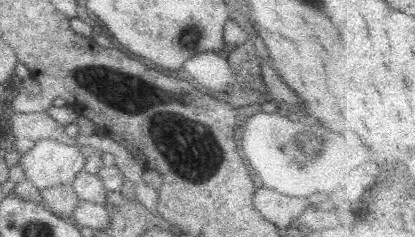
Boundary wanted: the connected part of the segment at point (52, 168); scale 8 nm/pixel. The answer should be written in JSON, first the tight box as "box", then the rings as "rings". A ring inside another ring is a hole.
{"box":[17,139,85,191],"rings":[[[39,139],[27,152],[17,159],[17,165],[22,167],[23,179],[29,181],[38,191],[54,187],[60,183],[71,184],[76,174],[83,168],[85,157],[81,154],[81,146],[68,145],[53,139]]]}

